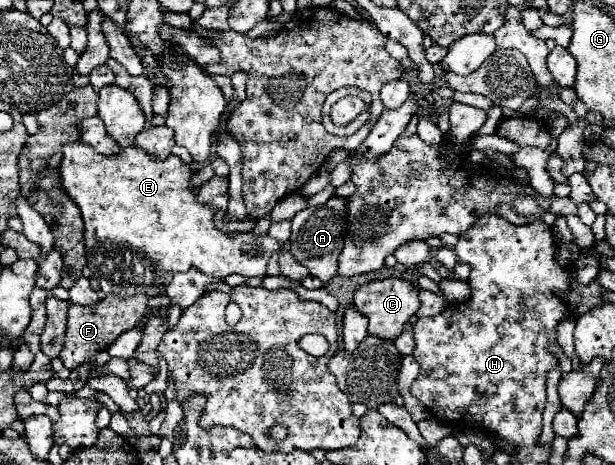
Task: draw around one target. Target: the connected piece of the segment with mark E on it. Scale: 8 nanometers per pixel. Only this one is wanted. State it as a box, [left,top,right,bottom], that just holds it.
[61,142,281,296]

